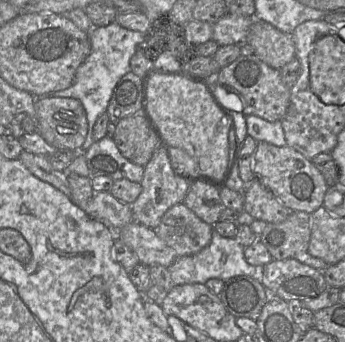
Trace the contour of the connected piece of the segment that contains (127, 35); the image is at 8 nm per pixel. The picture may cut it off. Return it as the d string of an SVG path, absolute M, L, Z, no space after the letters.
M113 22L108 26L94 27L89 33L89 40L91 52L77 69L72 85L65 90L39 96L74 98L83 104L88 119L88 133L82 151L89 149L95 142L93 138L95 122L100 115L107 113L115 86L125 74L131 71L131 57L144 41L144 33L126 29Z

